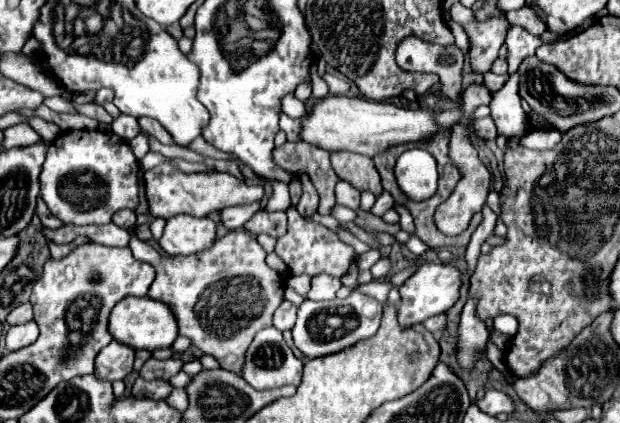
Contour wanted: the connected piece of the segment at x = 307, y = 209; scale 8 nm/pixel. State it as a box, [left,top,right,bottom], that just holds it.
[296,177,320,217]

